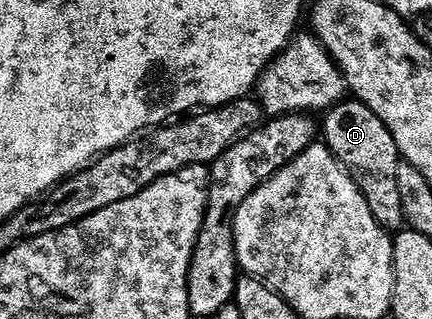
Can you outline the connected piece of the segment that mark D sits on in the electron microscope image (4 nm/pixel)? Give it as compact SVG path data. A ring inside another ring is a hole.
M350 99L337 103L322 116L322 142L351 172L351 178L363 190L363 196L375 220L388 229L402 228L405 218L399 197L399 181L396 178L401 166L401 156L393 141L393 133L389 133L381 117L377 117L377 113L373 113L366 102L358 103L357 100Z

